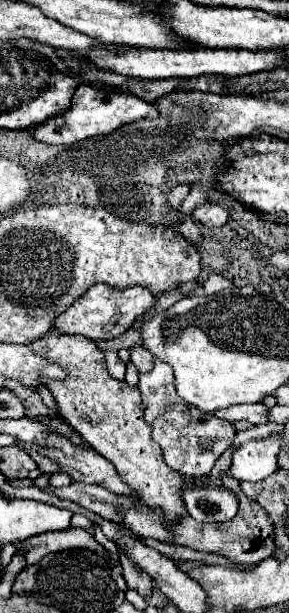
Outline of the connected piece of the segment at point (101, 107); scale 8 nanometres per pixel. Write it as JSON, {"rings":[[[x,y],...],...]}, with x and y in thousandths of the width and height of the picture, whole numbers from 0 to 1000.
{"rings":[[[273,139],[253,155],[246,178],[197,191],[176,191],[149,204],[128,204],[114,220],[121,220],[121,227],[170,233],[170,237],[246,237],[246,233],[301,227],[301,223],[370,220],[453,197],[536,194],[536,191],[550,191],[550,181],[522,168],[509,168],[481,158],[453,158],[433,152],[384,152],[384,148],[370,148],[356,142],[329,142],[329,139]]]}

